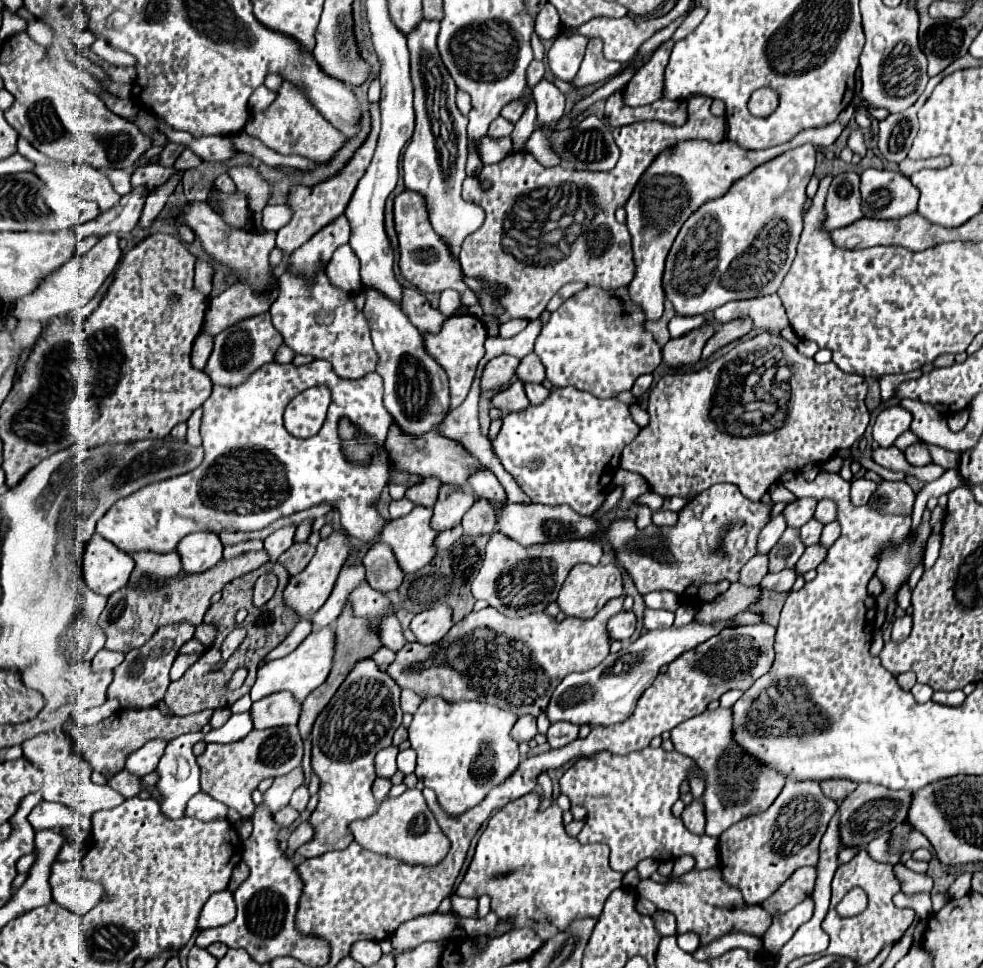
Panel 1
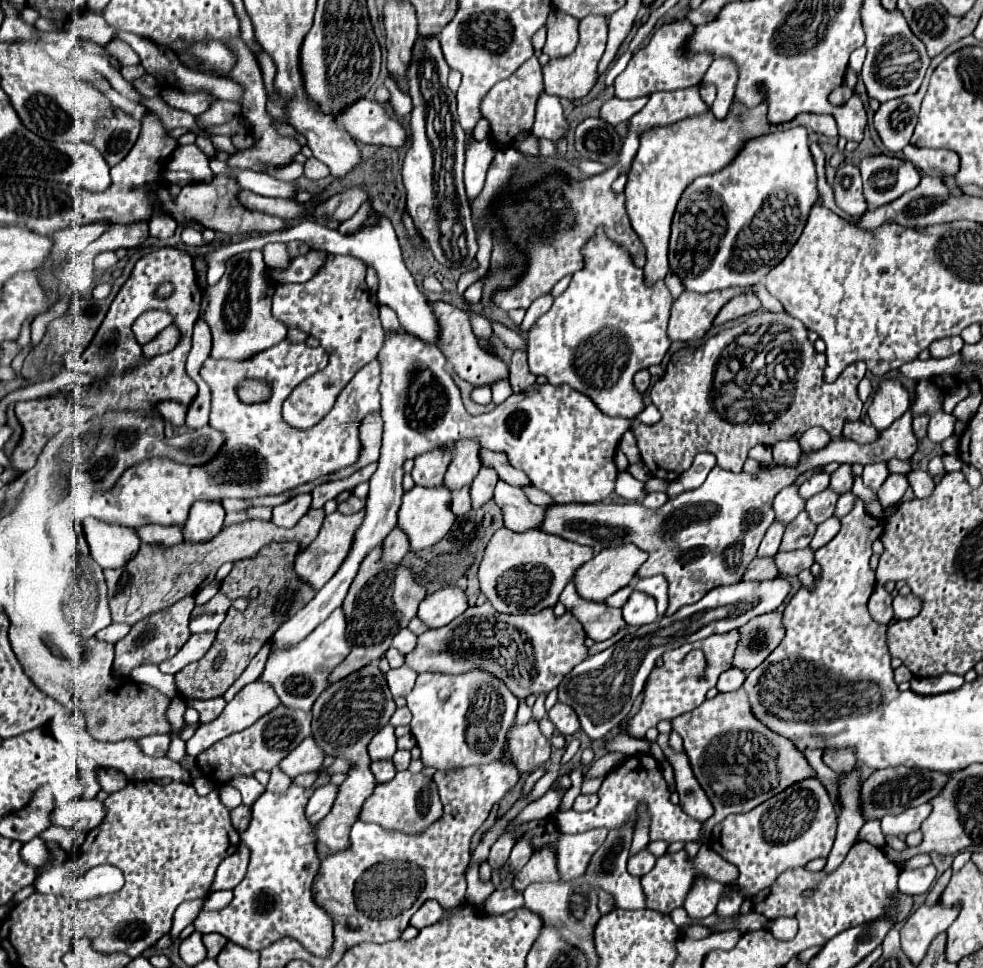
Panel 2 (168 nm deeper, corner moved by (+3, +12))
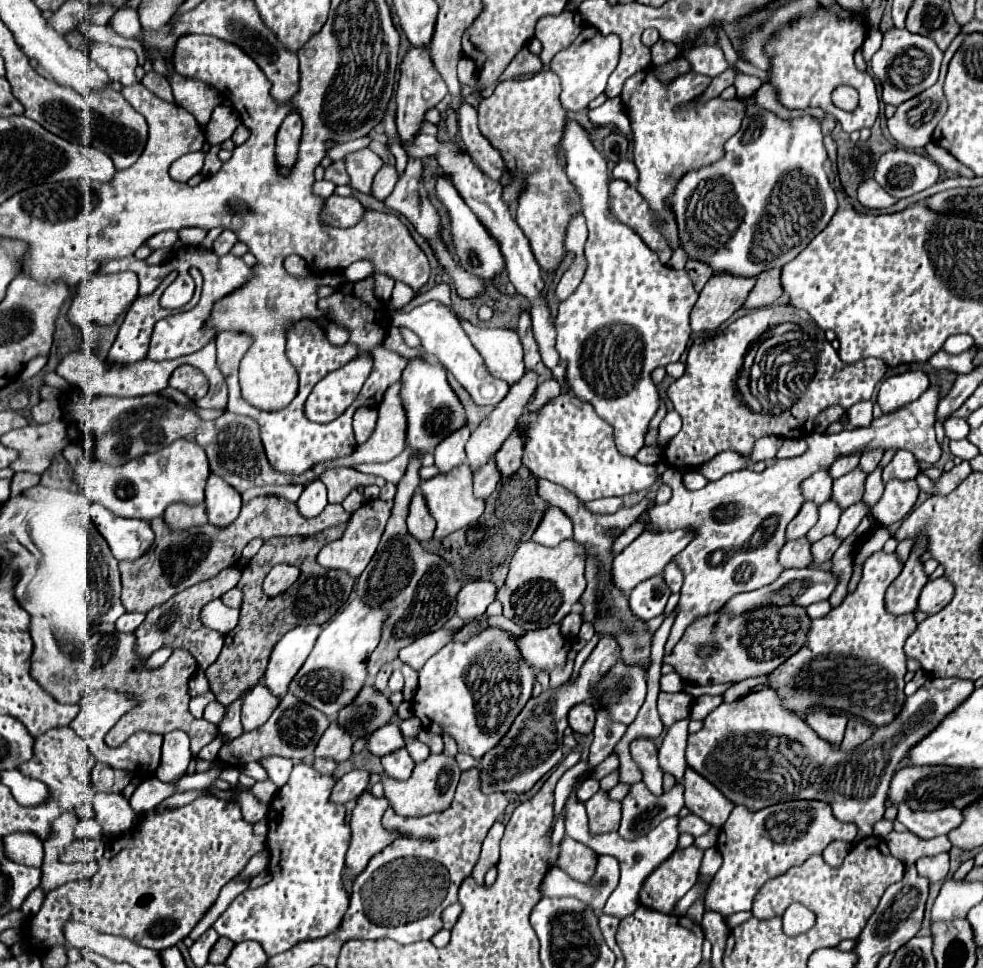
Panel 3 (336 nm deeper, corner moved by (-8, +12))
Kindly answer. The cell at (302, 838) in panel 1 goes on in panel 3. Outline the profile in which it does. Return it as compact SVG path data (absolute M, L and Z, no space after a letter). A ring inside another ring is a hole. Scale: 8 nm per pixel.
M354 769L350 773L346 773L334 787L332 791L332 801L334 803L348 803L352 799L356 799L362 791L366 791L370 781L370 773L362 771L362 769Z

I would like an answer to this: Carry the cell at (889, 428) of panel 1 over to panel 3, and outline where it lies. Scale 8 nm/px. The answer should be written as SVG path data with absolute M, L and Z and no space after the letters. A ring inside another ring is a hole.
M906 371L882 381L878 391L878 405L884 413L896 411L906 403L912 403L928 389L928 375L924 371Z

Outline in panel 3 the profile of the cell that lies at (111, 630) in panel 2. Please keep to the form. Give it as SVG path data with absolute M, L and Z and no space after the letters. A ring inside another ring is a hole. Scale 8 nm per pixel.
M132 611L132 613L124 613L118 621L116 621L116 629L118 631L134 631L142 621L144 621L144 613Z

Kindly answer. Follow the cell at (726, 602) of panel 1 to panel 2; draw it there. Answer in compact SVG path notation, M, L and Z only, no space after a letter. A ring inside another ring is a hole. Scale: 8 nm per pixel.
M773 557L767 559L753 559L749 567L745 569L745 575L741 581L765 581L765 579L775 579L779 575Z

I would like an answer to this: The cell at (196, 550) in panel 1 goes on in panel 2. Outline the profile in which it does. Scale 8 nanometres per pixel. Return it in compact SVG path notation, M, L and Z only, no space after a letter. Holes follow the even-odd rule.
M197 501L189 511L189 519L183 525L183 537L189 543L211 541L223 529L225 511L221 503Z

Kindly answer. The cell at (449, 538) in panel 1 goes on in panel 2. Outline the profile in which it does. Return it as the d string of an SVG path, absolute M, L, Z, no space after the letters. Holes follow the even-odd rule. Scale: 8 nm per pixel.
M463 487L461 491L453 493L453 501L451 501L451 511L455 517L465 515L471 511L471 497L469 497L469 487Z

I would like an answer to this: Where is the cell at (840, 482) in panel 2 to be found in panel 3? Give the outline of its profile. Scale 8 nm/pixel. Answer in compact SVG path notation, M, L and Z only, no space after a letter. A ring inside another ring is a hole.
M864 451L862 459L860 459L860 469L864 469L866 473L872 473L878 467L882 455L884 455L884 451Z

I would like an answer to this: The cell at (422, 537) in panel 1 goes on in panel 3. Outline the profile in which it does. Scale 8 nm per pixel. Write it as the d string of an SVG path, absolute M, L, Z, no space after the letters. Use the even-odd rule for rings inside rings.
M462 463L462 467L456 467L456 471L450 471L448 475L436 475L428 481L422 481L420 489L426 497L432 517L436 519L436 531L434 531L436 539L448 537L450 533L476 523L478 517L484 513L484 501L472 495L472 471L466 463Z

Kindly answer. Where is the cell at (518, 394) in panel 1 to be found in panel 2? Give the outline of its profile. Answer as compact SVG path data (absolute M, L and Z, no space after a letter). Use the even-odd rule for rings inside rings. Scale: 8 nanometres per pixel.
M433 301L431 307L437 313L437 325L439 325L439 331L441 331L441 335L439 335L439 349L447 357L451 371L455 371L461 379L473 383L475 387L493 385L495 381L509 379L509 367L507 367L507 363L503 363L497 357L489 357L481 349L481 345L477 343L477 339L473 335L469 319L467 319L467 315L461 309L457 309L457 307L449 305L449 303L443 303L443 301Z

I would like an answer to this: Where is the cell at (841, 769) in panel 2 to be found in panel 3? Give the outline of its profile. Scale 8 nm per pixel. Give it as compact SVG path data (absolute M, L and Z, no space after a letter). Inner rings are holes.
M850 719L848 721L848 727L846 727L846 735L844 735L844 741L842 741L842 749L844 751L850 751L854 749L856 745L864 743L870 735L872 735L872 727L868 727L868 723L860 723L860 719Z

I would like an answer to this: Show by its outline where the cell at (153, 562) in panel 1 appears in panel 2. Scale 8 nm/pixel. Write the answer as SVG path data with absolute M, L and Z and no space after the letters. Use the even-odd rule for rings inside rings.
M145 525L141 529L137 529L139 539L149 545L157 545L157 547L173 547L177 543L183 543L183 535L181 535L181 527L163 527L163 525Z

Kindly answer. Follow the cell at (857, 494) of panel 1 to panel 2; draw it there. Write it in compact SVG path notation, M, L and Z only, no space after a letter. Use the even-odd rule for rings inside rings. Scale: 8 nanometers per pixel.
M873 463L873 465L865 465L863 467L863 475L861 477L863 477L865 487L877 491L883 485L883 481L887 479L887 475L889 475L889 471L887 471L885 463Z

